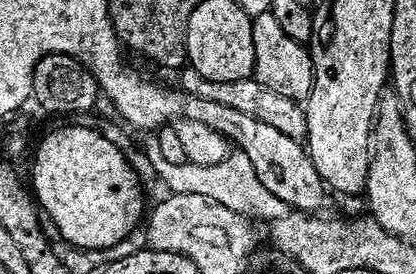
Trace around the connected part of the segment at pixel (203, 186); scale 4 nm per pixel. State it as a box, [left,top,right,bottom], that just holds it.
[144,138,288,222]

